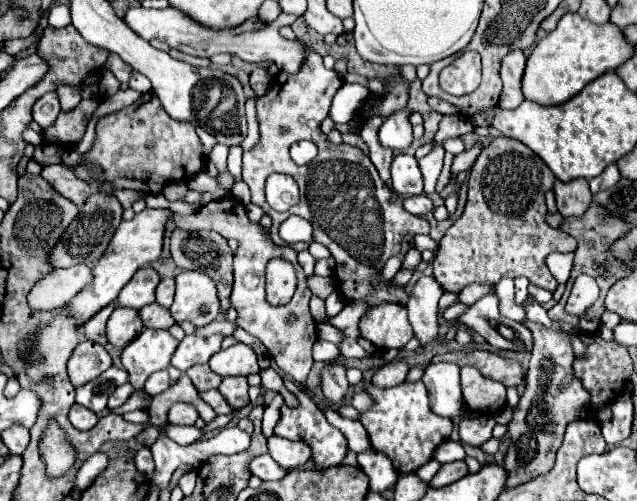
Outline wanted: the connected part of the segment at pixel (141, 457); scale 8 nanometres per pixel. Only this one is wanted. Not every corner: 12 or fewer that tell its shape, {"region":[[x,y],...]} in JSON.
{"region":[[148,447],[136,451],[134,465],[140,473],[154,477],[152,453]]}

